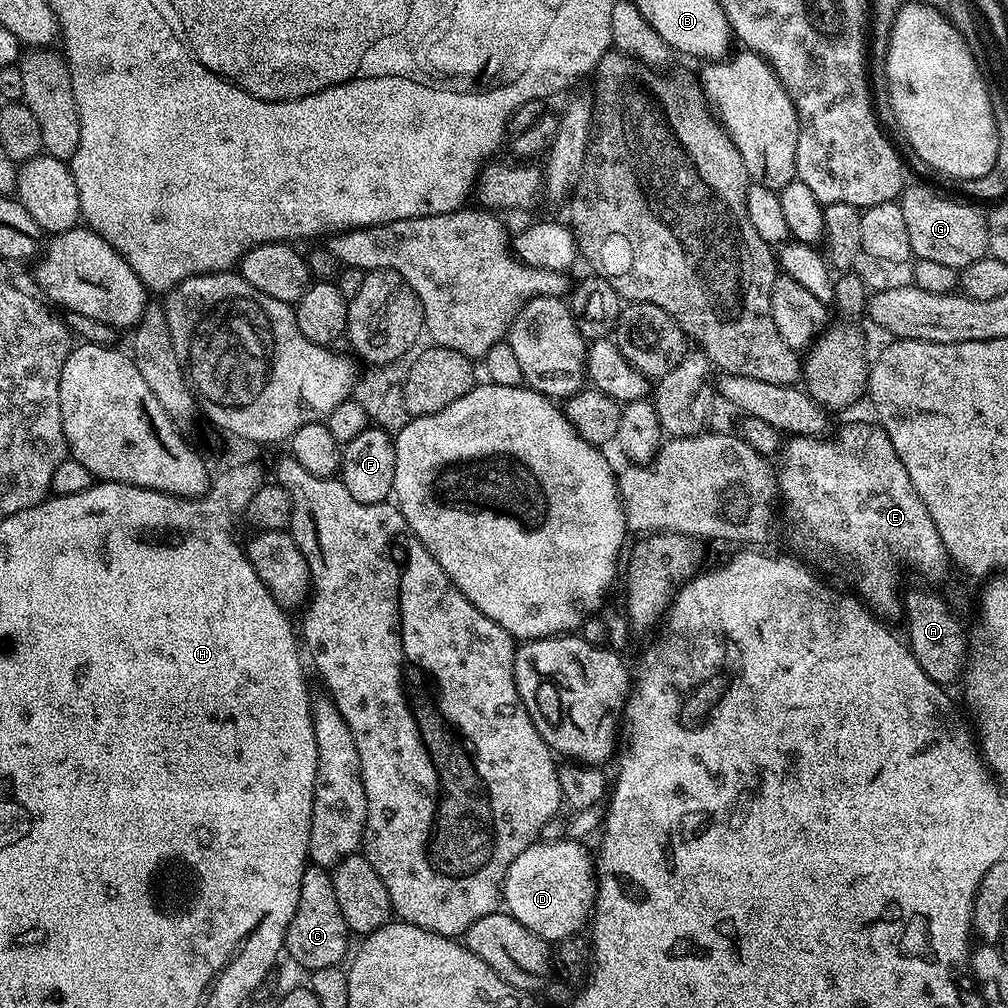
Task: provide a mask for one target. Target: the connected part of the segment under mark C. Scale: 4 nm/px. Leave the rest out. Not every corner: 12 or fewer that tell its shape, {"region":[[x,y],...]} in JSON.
{"region":[[309,866],[284,950],[304,968],[345,963],[350,933],[332,873]]}

